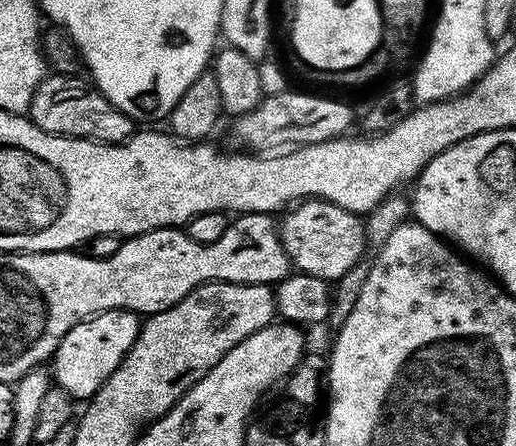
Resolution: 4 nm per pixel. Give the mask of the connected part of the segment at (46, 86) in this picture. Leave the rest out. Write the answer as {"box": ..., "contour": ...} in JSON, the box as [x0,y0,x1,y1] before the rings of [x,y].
{"box":[27,75,133,145],"contour":[[[49,75],[39,83],[27,110],[27,116],[35,123],[35,127],[60,137],[82,137],[88,141],[102,141],[108,145],[119,145],[133,136],[133,118],[119,111],[119,107],[111,104],[96,85],[82,77]]]}

